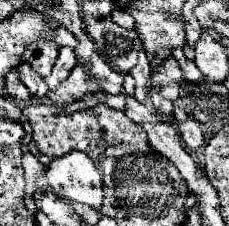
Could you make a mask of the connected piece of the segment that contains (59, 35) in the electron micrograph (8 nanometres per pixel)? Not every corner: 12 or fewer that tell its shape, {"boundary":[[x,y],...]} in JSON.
{"boundary":[[63,27],[51,33],[59,47],[77,47],[77,39]]}

